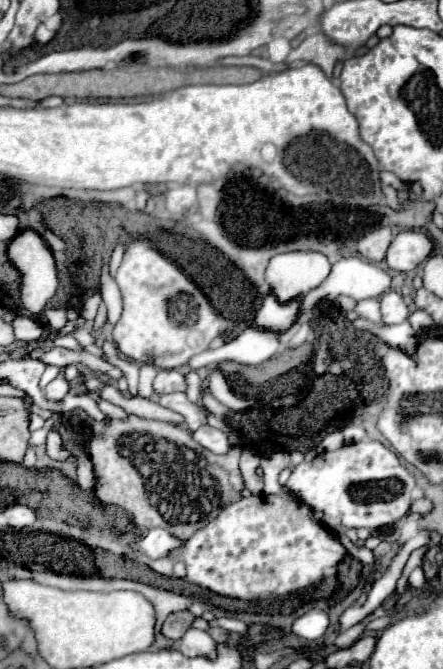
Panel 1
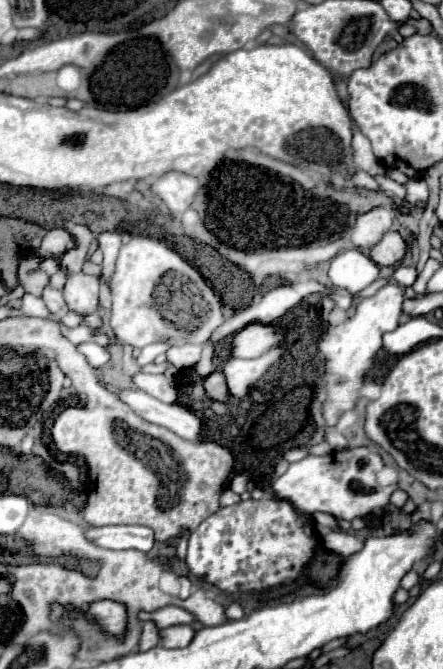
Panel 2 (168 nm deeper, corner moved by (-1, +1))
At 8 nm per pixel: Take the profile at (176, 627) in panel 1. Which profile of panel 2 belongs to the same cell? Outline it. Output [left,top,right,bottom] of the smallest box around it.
[140,620,160,650]

